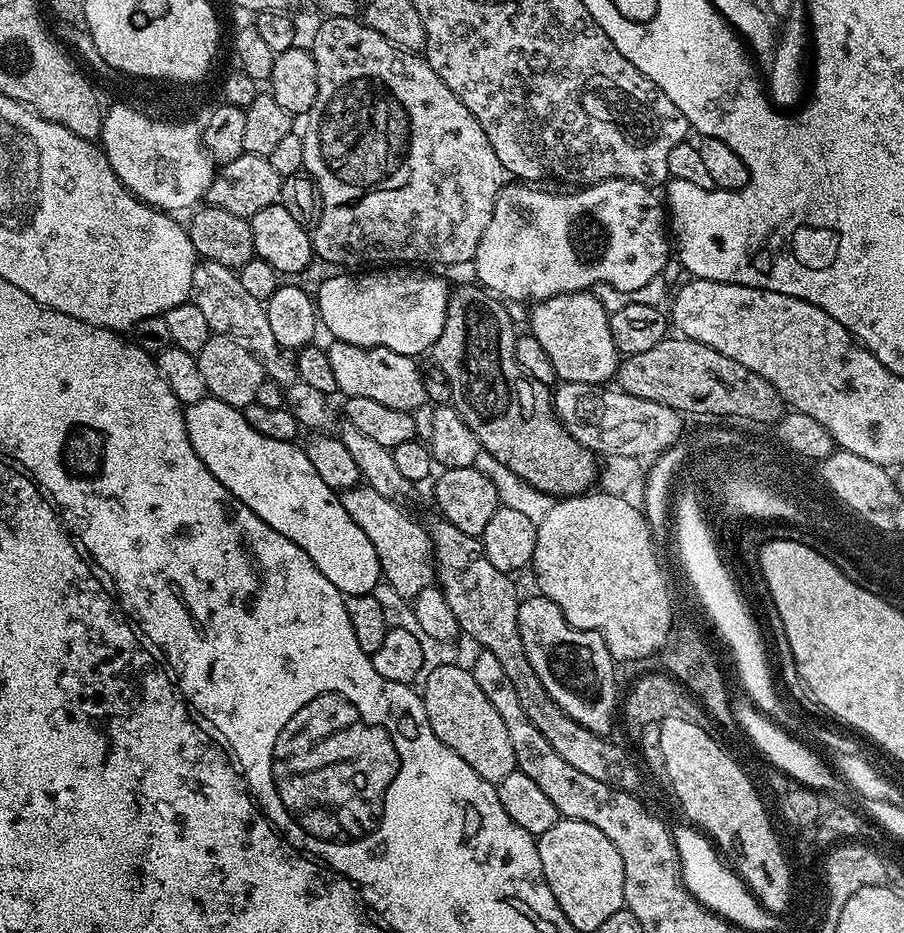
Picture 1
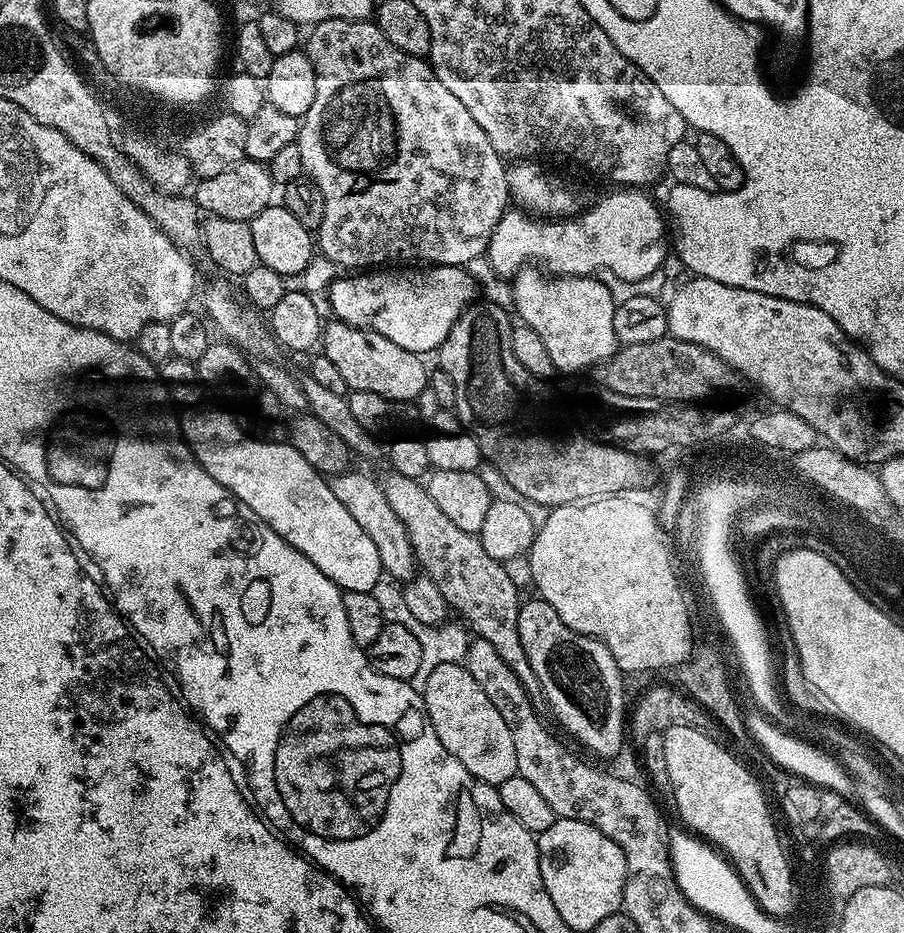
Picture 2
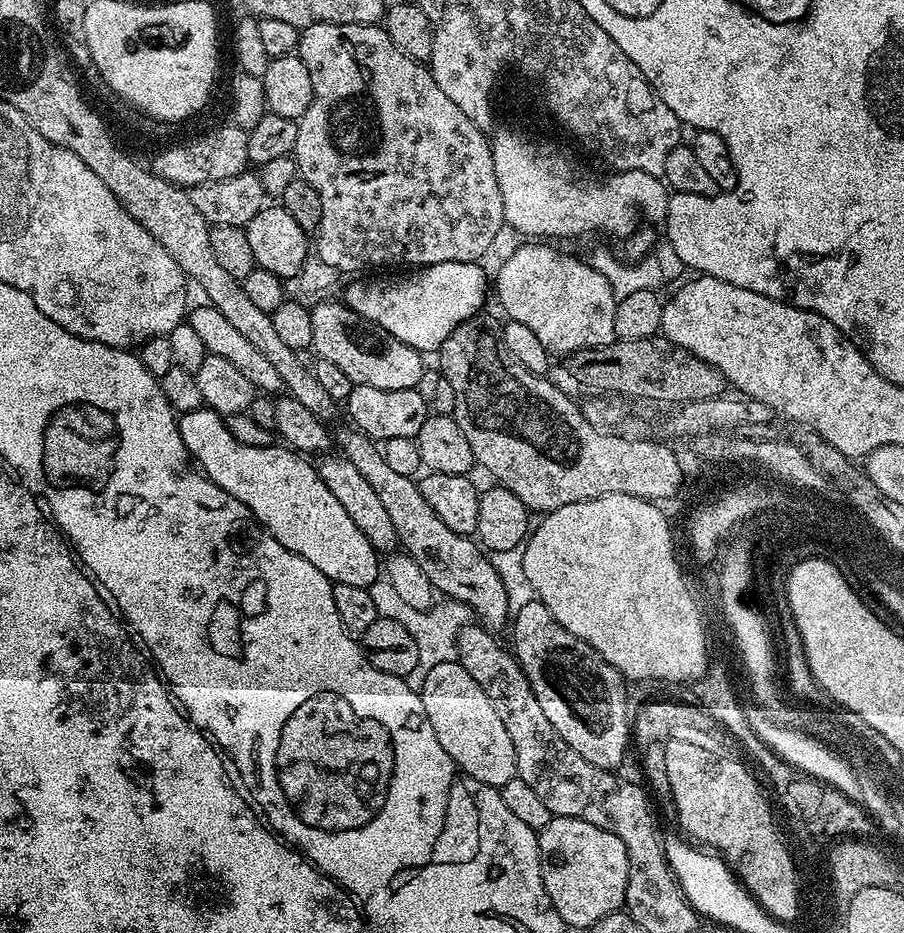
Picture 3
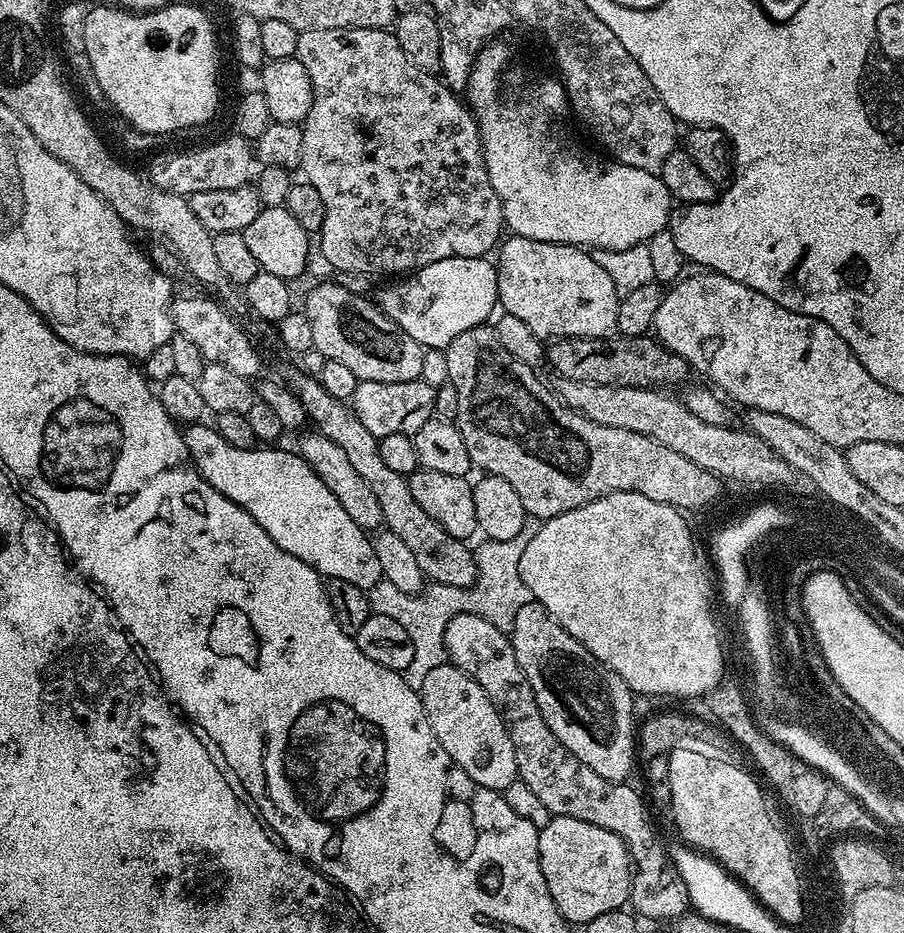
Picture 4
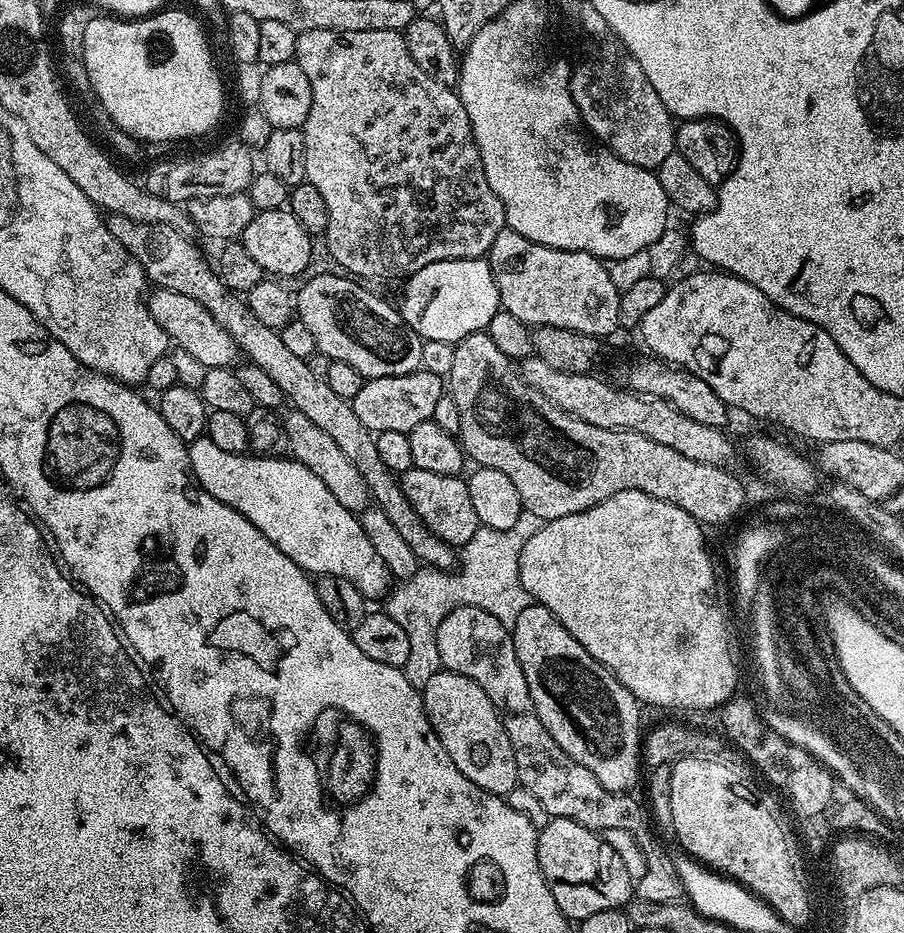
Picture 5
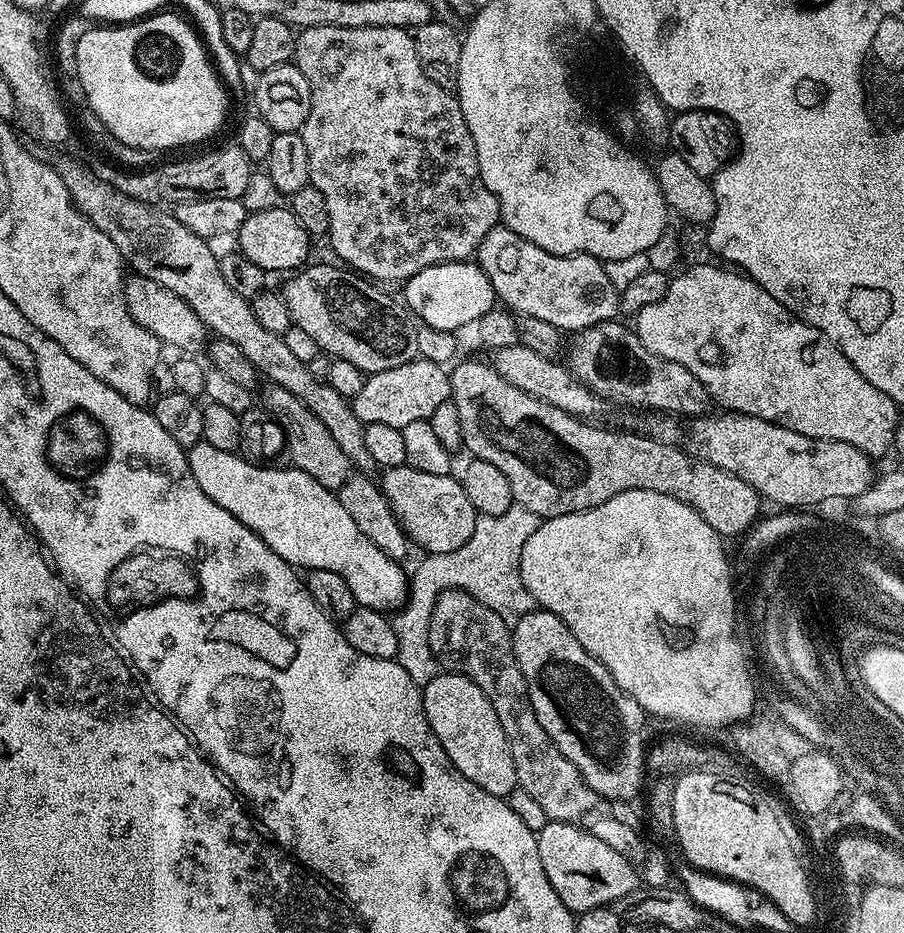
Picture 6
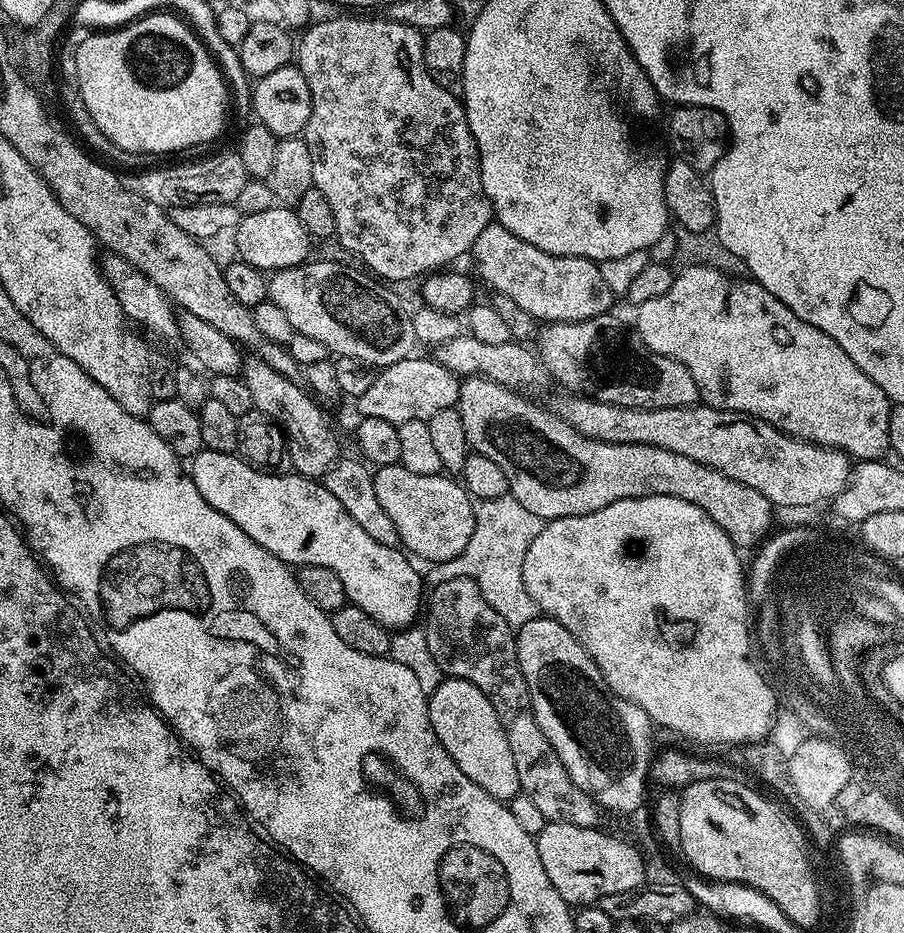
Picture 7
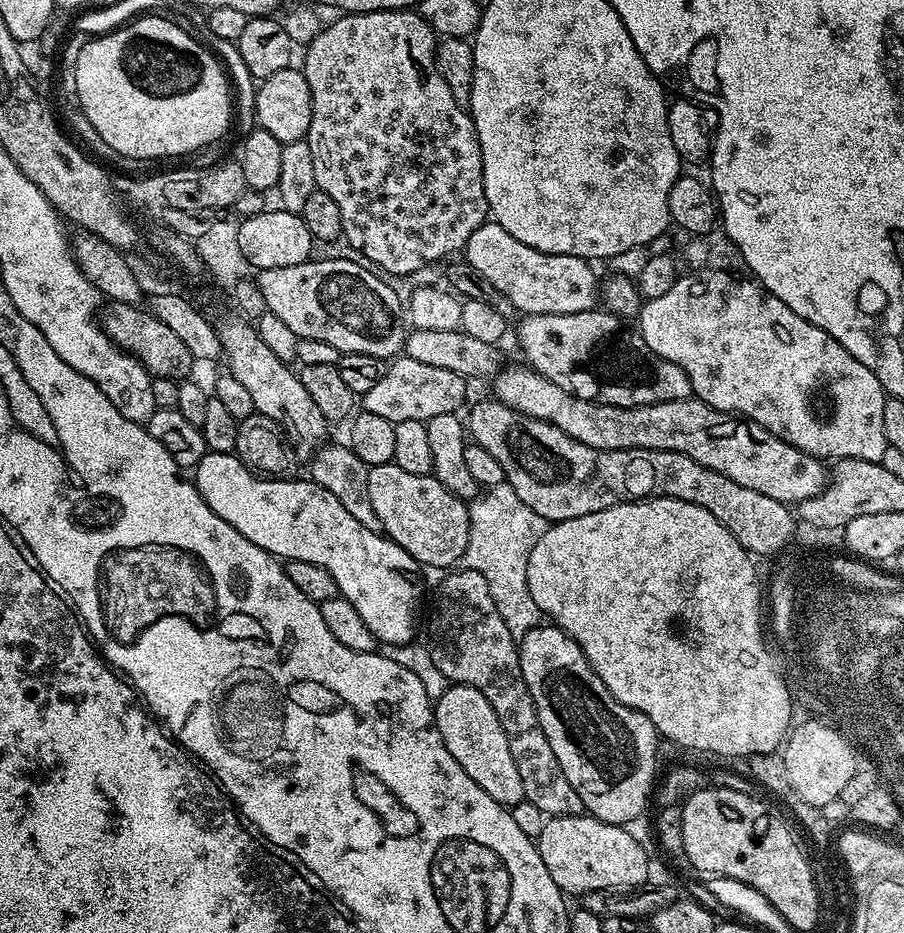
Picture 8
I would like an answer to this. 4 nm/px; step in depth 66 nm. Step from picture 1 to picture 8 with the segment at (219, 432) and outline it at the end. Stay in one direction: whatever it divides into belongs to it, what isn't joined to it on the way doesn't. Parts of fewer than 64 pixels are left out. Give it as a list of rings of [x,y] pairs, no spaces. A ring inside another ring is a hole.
[[[208,452],[194,470],[194,483],[206,506],[210,506],[210,510],[214,510],[214,514],[218,514],[222,522],[234,526],[234,530],[238,530],[242,538],[250,538],[254,546],[268,549],[281,561],[314,562],[314,566],[330,570],[337,593],[345,596],[350,606],[358,610],[362,622],[370,626],[370,634],[374,634],[381,645],[399,646],[413,643],[416,607],[419,606],[420,595],[424,592],[424,580],[420,577],[422,566],[413,556],[406,554],[402,546],[398,546],[387,536],[374,530],[366,530],[366,526],[362,526],[358,518],[351,516],[346,506],[342,506],[342,502],[338,502],[338,498],[330,494],[330,490],[318,486],[310,478],[300,479],[261,478],[246,467],[239,456],[230,452]]]

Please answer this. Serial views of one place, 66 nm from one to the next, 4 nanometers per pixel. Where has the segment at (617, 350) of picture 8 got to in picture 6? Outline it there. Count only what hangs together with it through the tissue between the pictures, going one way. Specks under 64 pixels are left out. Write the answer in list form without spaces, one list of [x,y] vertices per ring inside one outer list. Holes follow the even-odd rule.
[[[619,319],[607,320],[601,324],[584,328],[571,337],[566,348],[566,357],[568,356],[566,366],[576,375],[578,382],[582,382],[613,405],[629,404],[632,408],[652,408],[648,410],[656,412],[664,410],[666,412],[663,413],[666,414],[676,412],[682,416],[688,416],[687,418],[707,415],[712,406],[711,396],[702,382],[678,362],[670,362],[669,359],[664,359],[658,354],[650,354],[650,350],[642,346],[636,331],[629,325],[627,328],[626,325],[620,323]]]

